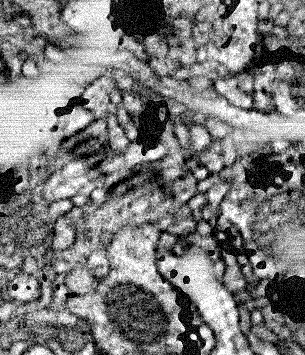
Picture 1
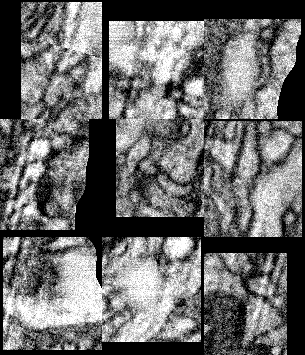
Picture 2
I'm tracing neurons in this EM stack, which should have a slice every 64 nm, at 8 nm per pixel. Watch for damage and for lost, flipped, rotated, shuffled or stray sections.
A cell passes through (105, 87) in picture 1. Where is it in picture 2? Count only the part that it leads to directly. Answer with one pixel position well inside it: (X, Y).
(183, 326)

